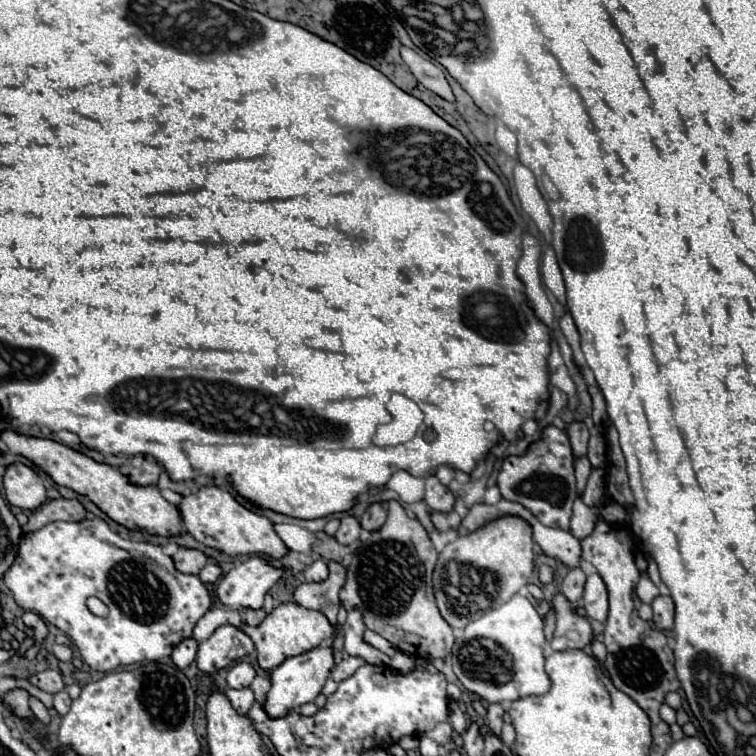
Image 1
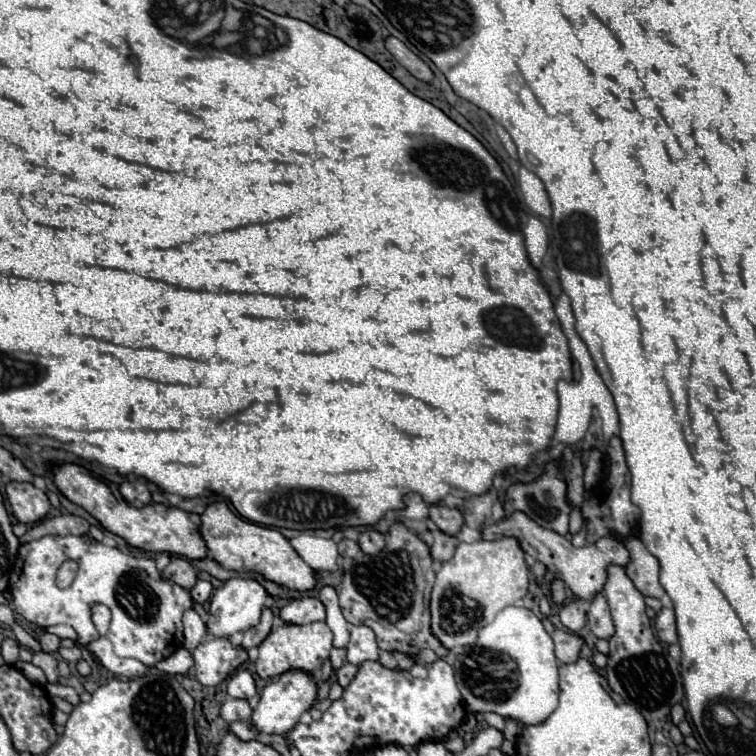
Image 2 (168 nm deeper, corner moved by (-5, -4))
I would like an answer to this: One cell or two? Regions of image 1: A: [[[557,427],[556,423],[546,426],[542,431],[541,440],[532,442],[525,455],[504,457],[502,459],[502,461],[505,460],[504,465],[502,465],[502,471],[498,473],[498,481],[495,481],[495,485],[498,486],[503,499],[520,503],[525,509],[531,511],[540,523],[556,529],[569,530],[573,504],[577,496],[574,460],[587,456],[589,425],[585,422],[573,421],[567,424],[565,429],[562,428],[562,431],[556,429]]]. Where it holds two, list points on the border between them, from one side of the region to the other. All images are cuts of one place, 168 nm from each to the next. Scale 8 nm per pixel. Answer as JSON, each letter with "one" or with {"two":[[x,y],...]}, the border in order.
{"A":{"two":[[565,428],[571,452],[575,457]]}}

